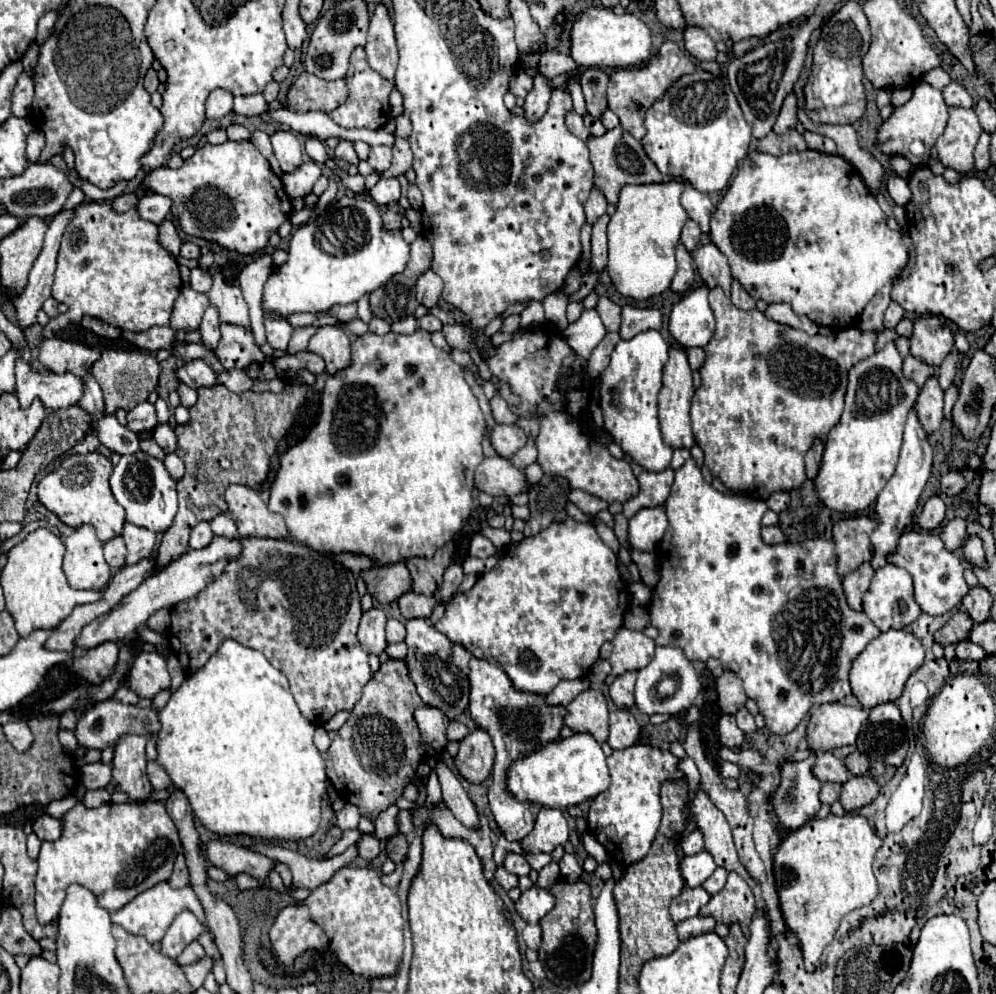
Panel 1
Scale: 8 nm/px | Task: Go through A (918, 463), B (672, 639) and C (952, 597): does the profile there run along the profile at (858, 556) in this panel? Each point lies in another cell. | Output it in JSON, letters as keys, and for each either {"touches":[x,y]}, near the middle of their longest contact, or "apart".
{"A":{"touches":[869,539]},"B":{"touches":[836,556]},"C":"apart"}

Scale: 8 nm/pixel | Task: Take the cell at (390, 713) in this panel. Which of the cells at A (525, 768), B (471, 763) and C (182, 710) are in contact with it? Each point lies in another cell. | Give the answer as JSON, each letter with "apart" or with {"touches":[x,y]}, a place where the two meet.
{"A":"apart","B":"apart","C":{"touches":[325,770]}}

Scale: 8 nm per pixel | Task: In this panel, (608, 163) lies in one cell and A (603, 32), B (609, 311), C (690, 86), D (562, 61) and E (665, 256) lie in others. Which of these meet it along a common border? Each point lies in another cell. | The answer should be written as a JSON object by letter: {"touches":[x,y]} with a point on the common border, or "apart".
{"A":"apart","B":"apart","C":{"touches":[652,161]},"D":"apart","E":{"touches":[636,184]}}

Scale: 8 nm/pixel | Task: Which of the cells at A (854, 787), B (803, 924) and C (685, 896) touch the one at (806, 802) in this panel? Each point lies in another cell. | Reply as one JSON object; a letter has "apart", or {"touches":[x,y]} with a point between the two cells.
{"A":"apart","B":{"touches":[801,826]},"C":"apart"}

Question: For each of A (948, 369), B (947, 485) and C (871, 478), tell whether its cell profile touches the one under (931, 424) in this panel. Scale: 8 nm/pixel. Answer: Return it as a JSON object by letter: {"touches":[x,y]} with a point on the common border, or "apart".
{"A":{"touches":[939,384]},"B":"apart","C":{"touches":[917,399]}}

